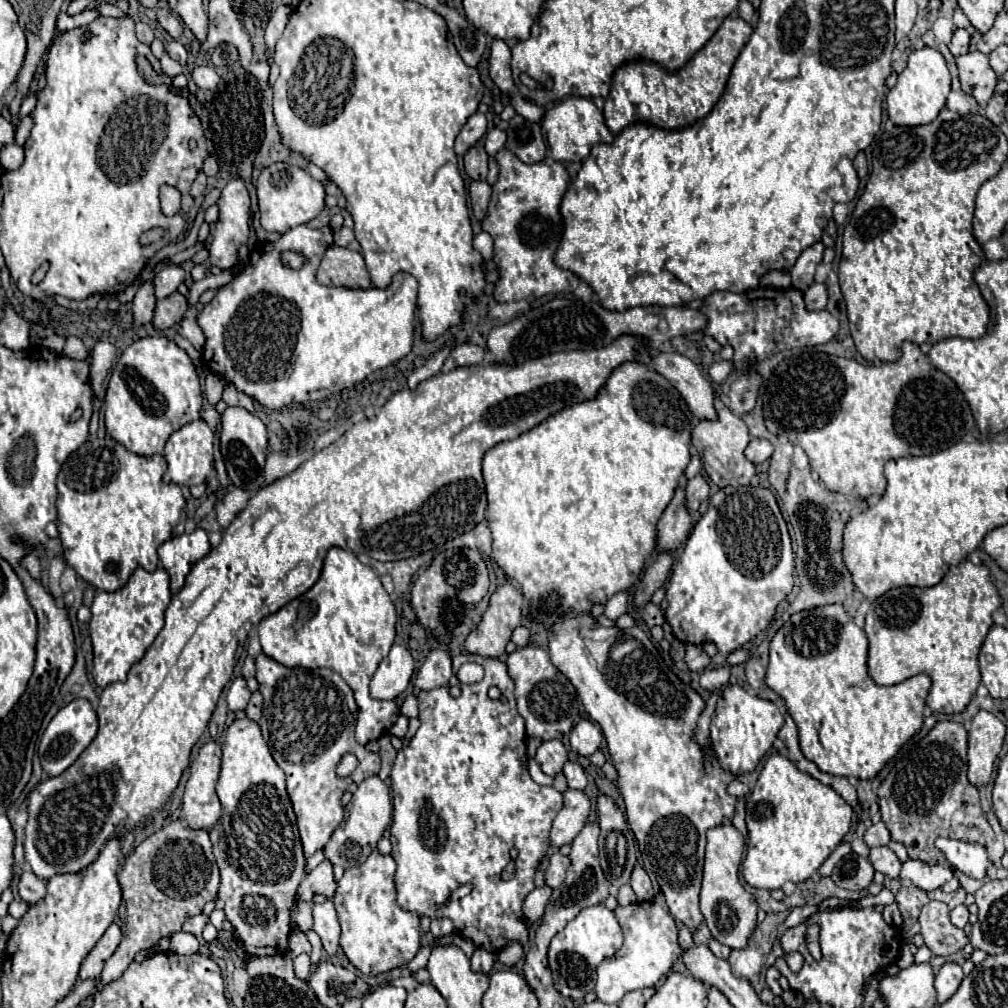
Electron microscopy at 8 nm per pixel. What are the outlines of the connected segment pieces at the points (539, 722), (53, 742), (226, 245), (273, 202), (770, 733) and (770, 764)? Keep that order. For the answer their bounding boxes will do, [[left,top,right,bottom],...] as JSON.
[[507,646,579,740],[39,698,97,776],[209,178,251,268],[257,162,325,234],[711,686,783,776],[743,754,853,890]]

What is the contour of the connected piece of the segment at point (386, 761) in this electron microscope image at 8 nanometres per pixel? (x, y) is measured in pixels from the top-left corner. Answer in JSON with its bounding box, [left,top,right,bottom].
[379,734,397,780]

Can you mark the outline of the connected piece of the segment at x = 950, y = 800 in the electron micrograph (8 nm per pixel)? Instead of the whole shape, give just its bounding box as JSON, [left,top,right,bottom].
[877,720,1005,864]

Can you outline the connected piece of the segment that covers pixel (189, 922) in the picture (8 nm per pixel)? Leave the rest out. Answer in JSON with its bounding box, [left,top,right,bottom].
[183,914,209,936]

